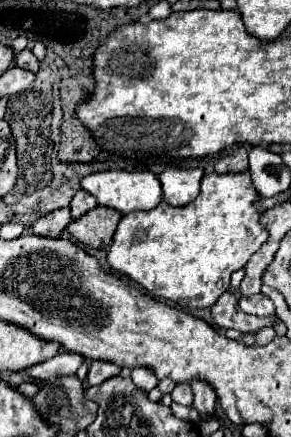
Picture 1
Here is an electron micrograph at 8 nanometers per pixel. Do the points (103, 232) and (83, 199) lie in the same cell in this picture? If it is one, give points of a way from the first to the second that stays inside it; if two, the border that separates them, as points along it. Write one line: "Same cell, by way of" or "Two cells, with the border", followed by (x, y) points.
Two cells, with the border (72, 220), (79, 219), (79, 217), (82, 217), (85, 213), (98, 206)

